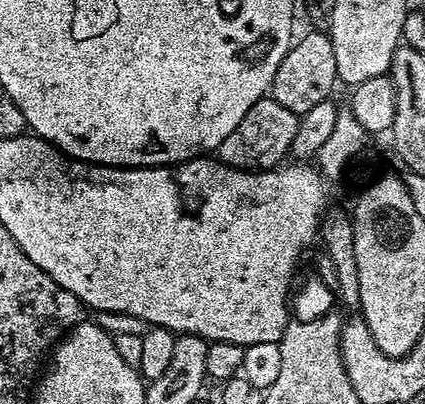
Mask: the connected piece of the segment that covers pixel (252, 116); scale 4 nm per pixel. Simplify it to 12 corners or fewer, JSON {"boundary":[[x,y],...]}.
{"boundary":[[259,98],[218,157],[274,170],[289,157],[301,115]]}

